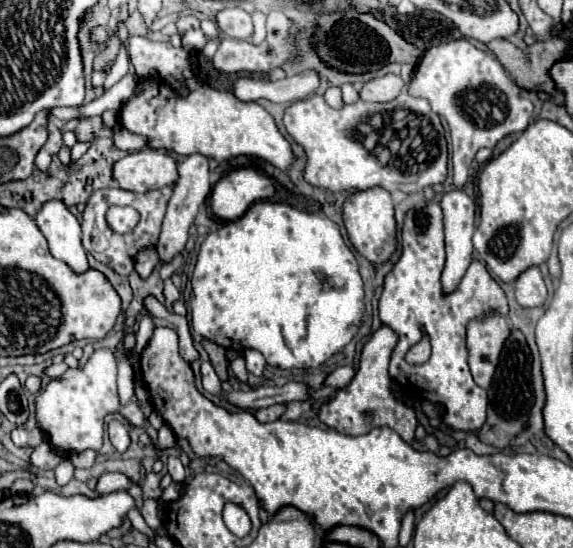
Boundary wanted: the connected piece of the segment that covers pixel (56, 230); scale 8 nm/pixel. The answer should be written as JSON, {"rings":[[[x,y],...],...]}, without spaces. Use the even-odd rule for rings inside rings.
{"rings":[[[62,200],[46,202],[34,220],[46,236],[54,258],[64,260],[74,272],[88,268],[86,252],[80,242],[80,222]]]}

